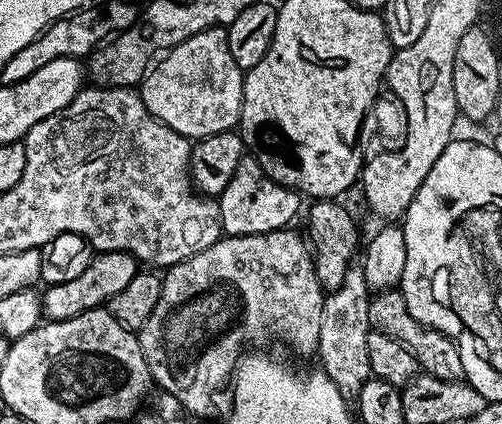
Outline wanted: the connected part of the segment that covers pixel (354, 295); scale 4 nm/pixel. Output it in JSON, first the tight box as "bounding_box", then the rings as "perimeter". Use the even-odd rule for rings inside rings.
{"bounding_box":[316,267,373,399],"perimeter":[[[350,267],[343,283],[332,290],[323,303],[323,323],[319,329],[319,343],[316,356],[321,357],[320,368],[339,387],[347,399],[355,399],[363,391],[363,383],[373,376],[371,362],[367,355],[369,328],[369,299],[371,290],[363,279],[360,267]]]}

